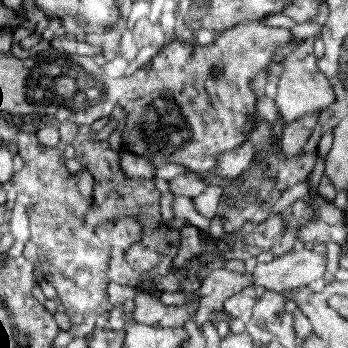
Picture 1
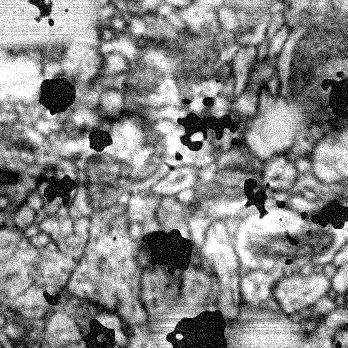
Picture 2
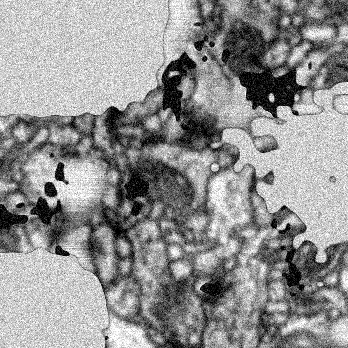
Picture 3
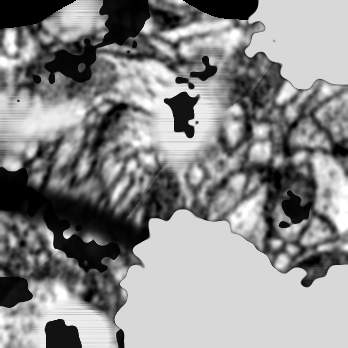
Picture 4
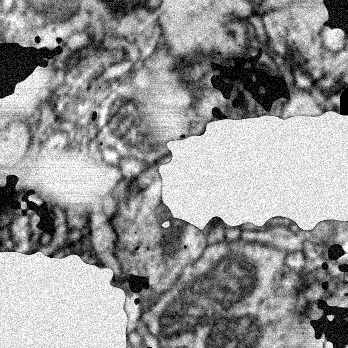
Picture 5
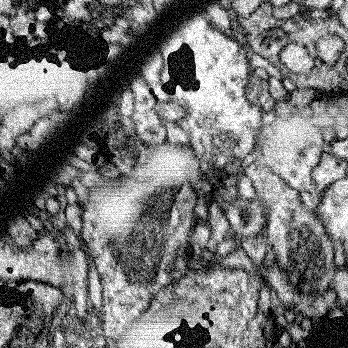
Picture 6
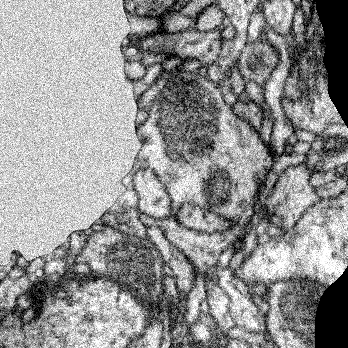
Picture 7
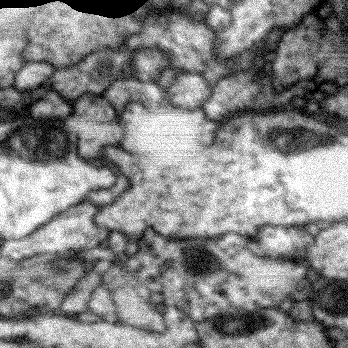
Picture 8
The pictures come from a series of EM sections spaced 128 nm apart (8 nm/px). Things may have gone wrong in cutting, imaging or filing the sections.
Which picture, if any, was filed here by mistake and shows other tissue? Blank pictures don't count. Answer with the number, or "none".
8

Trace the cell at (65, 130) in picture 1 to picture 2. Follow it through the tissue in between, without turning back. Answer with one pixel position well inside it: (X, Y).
(25, 217)

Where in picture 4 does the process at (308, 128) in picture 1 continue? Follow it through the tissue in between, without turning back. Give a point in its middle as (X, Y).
(318, 232)

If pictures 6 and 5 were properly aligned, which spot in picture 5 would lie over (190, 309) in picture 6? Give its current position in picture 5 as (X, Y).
(207, 289)

